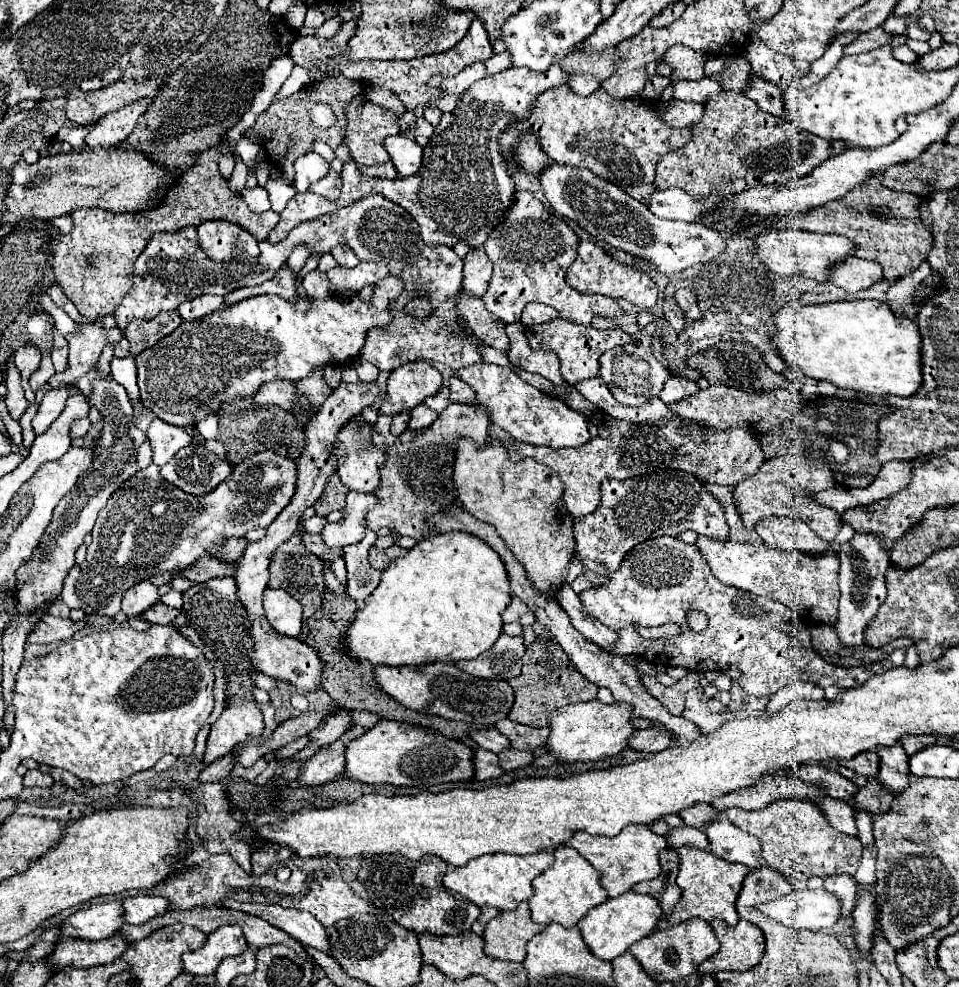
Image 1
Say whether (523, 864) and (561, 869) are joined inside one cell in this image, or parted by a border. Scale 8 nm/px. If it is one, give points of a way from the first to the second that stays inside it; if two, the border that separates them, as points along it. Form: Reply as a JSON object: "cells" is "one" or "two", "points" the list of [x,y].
{"cells":"two","points":[[529,901],[535,892],[532,882],[554,863],[554,850]]}

